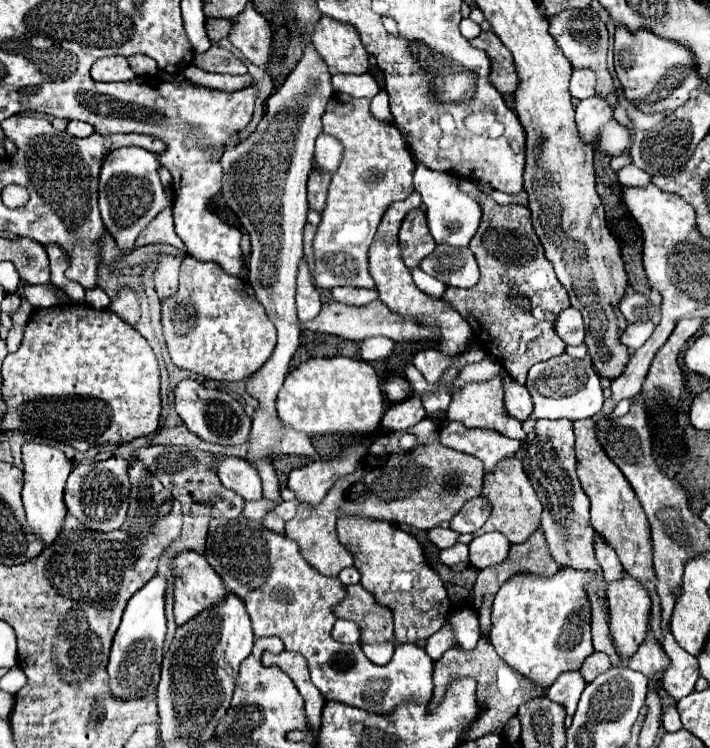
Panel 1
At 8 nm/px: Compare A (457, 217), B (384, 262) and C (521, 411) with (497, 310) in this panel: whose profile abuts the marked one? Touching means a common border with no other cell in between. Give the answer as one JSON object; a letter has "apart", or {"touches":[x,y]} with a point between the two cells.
{"A":{"touches":[479,222]},"B":{"touches":[460,315]},"C":{"touches":[513,379]}}

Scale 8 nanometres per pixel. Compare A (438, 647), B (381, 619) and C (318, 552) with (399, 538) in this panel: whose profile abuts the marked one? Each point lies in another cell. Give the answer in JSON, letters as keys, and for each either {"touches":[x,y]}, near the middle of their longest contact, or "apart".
{"A":{"touches":[437,631]},"B":{"touches":[381,605]},"C":{"touches":[361,517]}}

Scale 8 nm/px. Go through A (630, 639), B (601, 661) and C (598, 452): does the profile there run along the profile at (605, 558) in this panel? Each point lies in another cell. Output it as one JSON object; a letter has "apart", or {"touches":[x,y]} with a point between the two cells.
{"A":{"touches":[617,579]},"B":"apart","C":{"touches":[613,549]}}

